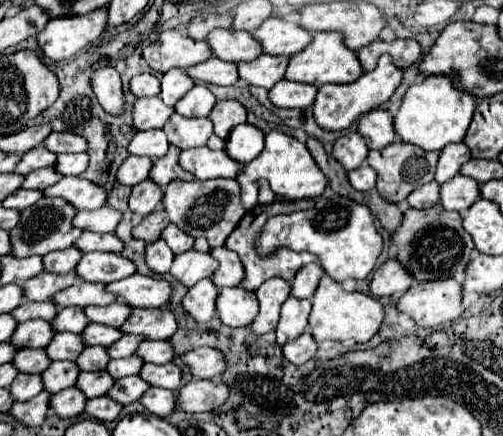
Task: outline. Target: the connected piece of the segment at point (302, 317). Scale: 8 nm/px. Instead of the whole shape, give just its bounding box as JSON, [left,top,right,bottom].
[276,297,310,345]

